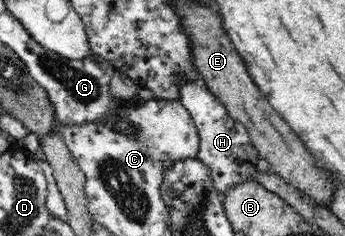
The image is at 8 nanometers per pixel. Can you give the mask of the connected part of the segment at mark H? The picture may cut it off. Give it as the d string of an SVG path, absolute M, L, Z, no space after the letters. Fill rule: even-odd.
M198 83L187 84L181 89L181 105L189 112L189 115L194 121L194 126L198 131L200 149L197 158L202 161L210 169L210 178L214 182L214 188L220 198L225 196L225 193L233 188L235 185L253 181L253 177L260 172L271 173L270 163L266 162L256 150L256 147L250 141L250 136L245 127L238 121L229 116L224 105L222 105L217 98L209 91L208 88L198 85Z

